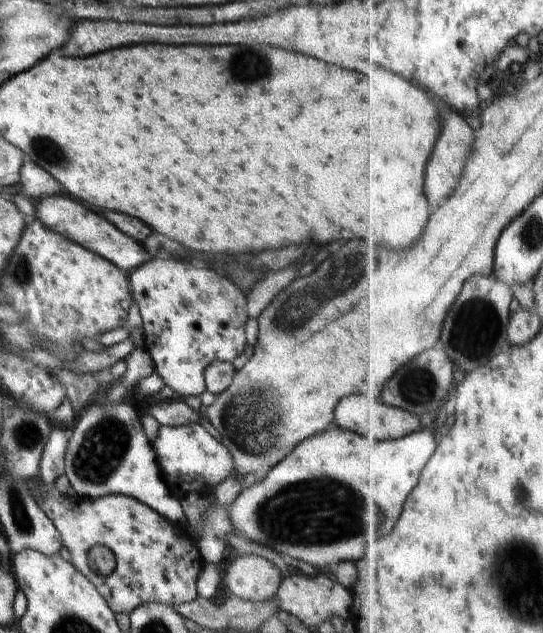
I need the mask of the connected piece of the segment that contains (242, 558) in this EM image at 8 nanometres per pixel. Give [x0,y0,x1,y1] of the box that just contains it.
[225,555,285,601]

